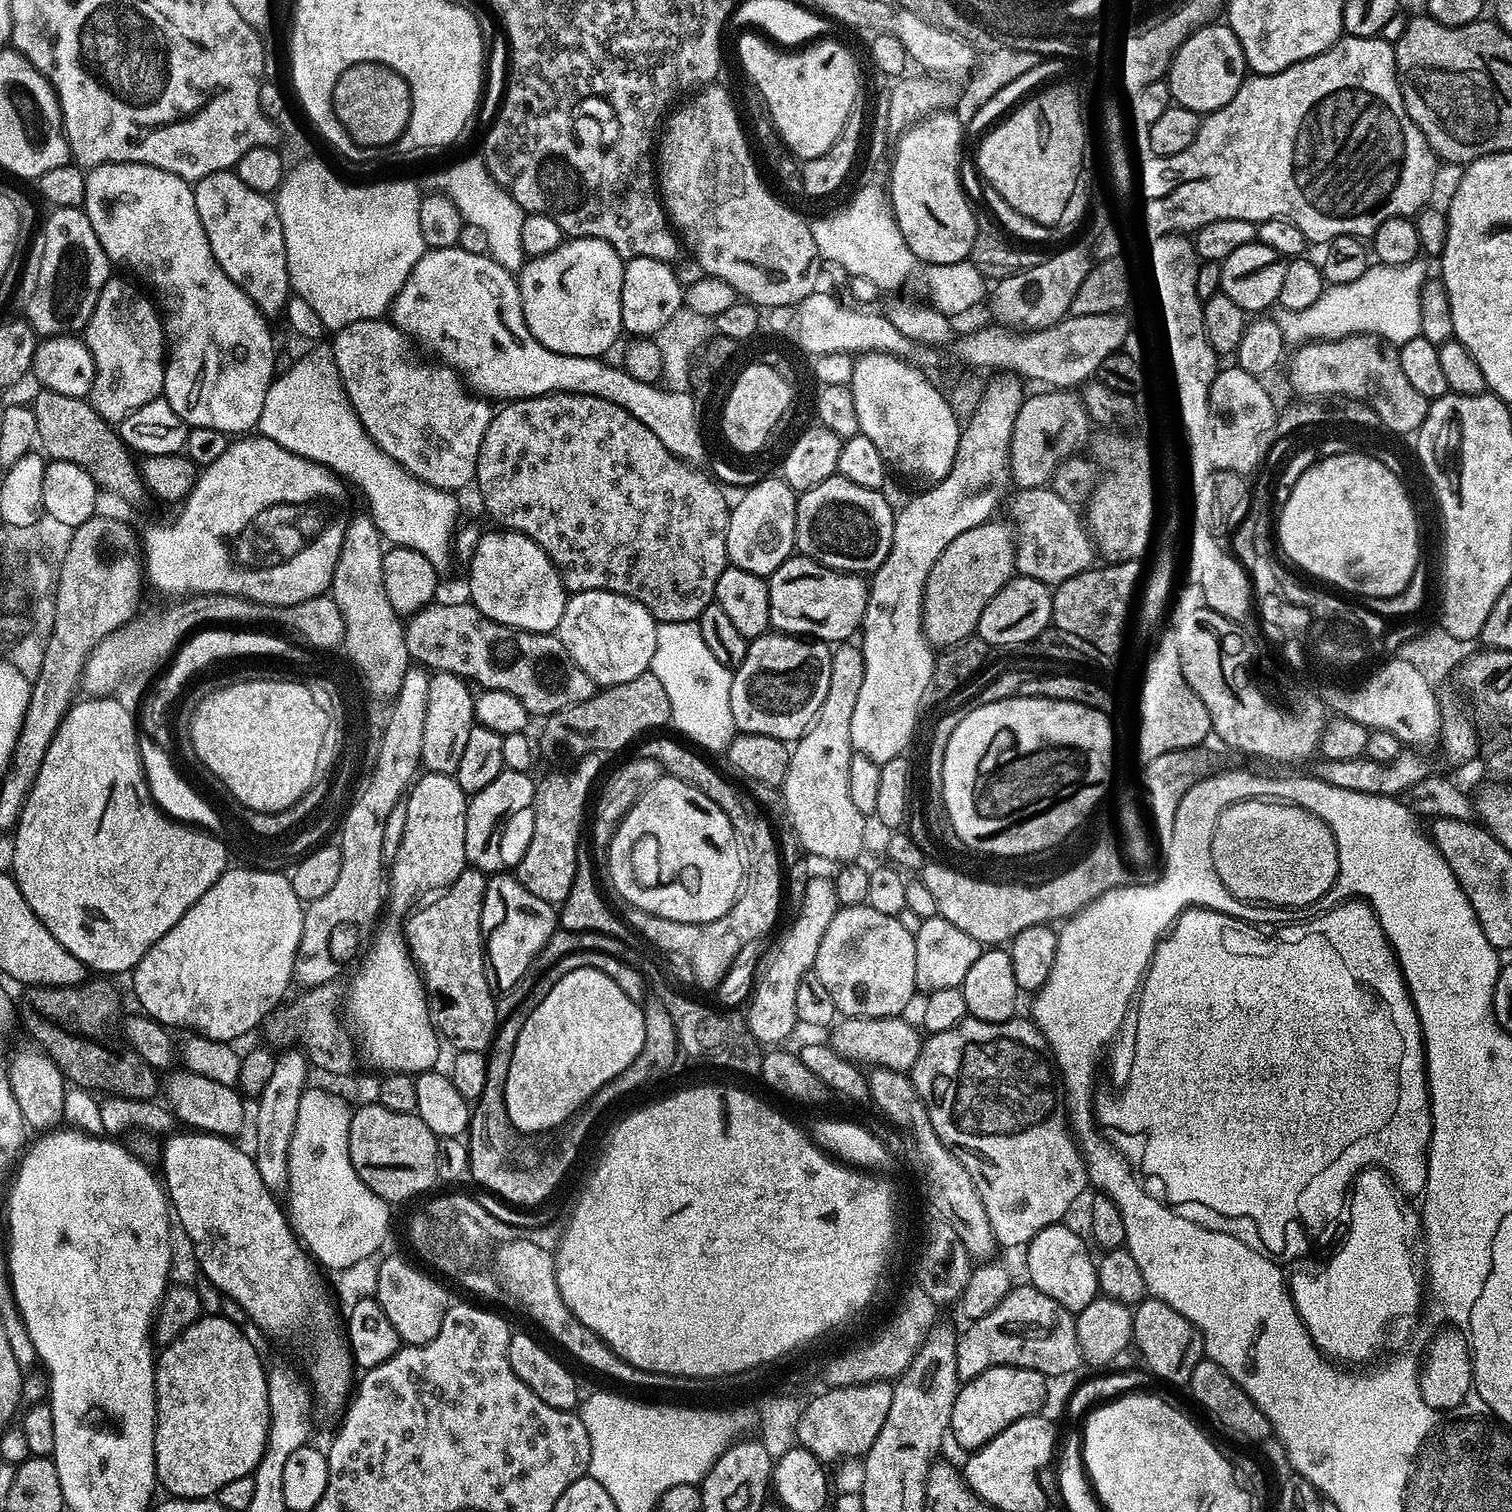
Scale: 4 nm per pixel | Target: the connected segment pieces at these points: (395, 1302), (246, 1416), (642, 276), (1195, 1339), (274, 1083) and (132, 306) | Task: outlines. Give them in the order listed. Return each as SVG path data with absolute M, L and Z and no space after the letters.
M388 1256L377 1266L374 1299L386 1310L386 1318L390 1318L405 1345L429 1344L438 1330L442 1330L442 1318L446 1318L450 1303L447 1290L430 1273L415 1268L404 1256Z
M223 1314L201 1315L191 1327L176 1337L159 1353L156 1365L156 1479L159 1487L164 1488L169 1497L186 1500L203 1500L215 1497L234 1478L246 1478L255 1472L262 1454L266 1450L268 1431L270 1430L270 1402L268 1401L268 1374L266 1364L260 1361L260 1352L252 1345L250 1337L244 1333L241 1325L230 1322Z
M634 258L627 261L622 274L622 322L623 331L636 338L655 337L664 326L677 319L676 311L681 311L684 302L684 288L678 277L672 273L673 265L654 258Z
M1144 1298L1135 1305L1132 1314L1132 1339L1135 1348L1140 1351L1143 1367L1157 1381L1187 1385L1194 1374L1194 1366L1205 1359L1204 1335L1194 1326L1194 1322L1178 1314L1174 1306L1166 1306L1166 1302L1155 1298Z
M281 1051L276 1058L274 1074L258 1097L260 1105L256 1108L254 1159L258 1174L262 1174L262 1182L266 1182L266 1190L270 1190L277 1198L283 1197L290 1186L290 1142L298 1122L298 1102L302 1102L302 1094L310 1084L308 1068L310 1061L303 1051Z
M110 278L104 283L102 294L94 306L94 314L82 333L84 344L94 358L96 371L90 403L96 413L113 426L119 425L120 421L134 414L138 406L146 406L146 402L161 399L164 391L164 365L166 363L164 321L157 305L147 295L144 297L135 288L137 285L131 279L128 280Z

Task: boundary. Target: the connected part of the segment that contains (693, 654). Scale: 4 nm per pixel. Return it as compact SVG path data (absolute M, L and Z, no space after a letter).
M697 621L657 623L650 671L662 682L666 698L670 698L671 727L676 727L685 741L705 753L727 753L730 742L738 735L734 714L730 714L733 669L722 666L710 654Z

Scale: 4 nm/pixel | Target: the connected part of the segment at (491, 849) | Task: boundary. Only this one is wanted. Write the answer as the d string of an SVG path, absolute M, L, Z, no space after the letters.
M509 772L498 774L486 790L471 793L466 810L466 858L471 867L485 874L500 874L504 868L504 823L515 812L522 812L533 807L537 781L526 772Z

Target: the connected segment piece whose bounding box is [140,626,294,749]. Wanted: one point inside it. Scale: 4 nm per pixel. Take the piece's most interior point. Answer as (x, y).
(208, 645)

